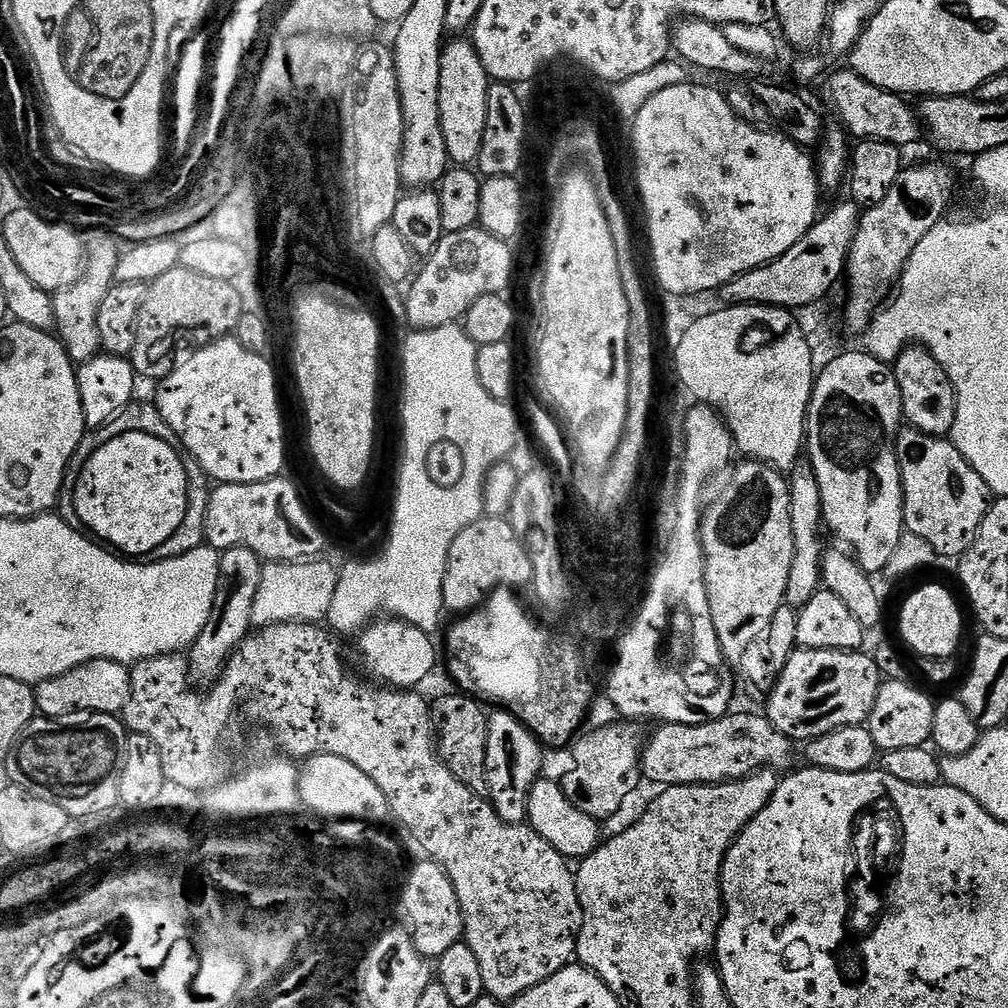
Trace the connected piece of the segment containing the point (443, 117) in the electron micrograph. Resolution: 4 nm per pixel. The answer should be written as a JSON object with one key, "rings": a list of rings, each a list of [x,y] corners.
{"rings":[[[452,38],[442,54],[442,82],[438,90],[438,110],[442,138],[446,138],[448,159],[456,166],[472,166],[479,161],[482,138],[486,134],[486,98],[490,77],[471,39]]]}

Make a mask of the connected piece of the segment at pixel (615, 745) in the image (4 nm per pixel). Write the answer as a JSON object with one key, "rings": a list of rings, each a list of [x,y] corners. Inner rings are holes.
{"rings":[[[641,721],[618,722],[583,733],[572,746],[574,766],[560,778],[563,792],[583,813],[598,821],[605,821],[618,812],[625,797],[635,789],[643,777],[640,754],[647,743],[648,732]]]}

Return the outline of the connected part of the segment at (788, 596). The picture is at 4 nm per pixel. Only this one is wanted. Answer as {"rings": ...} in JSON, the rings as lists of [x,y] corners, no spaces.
{"rings":[[[800,462],[791,469],[788,480],[790,490],[790,528],[794,530],[794,563],[790,566],[790,579],[786,582],[785,605],[797,610],[804,608],[814,594],[821,591],[820,567],[824,561],[826,544],[820,541],[820,528],[825,527],[822,510],[822,490],[818,490],[818,478],[811,463]]]}

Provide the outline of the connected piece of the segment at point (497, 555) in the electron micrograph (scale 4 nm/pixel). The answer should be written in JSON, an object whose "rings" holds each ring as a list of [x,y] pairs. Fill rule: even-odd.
{"rings":[[[485,515],[475,520],[450,546],[446,578],[442,586],[444,607],[449,613],[467,614],[480,607],[493,592],[517,590],[534,580],[532,557],[507,519]]]}

